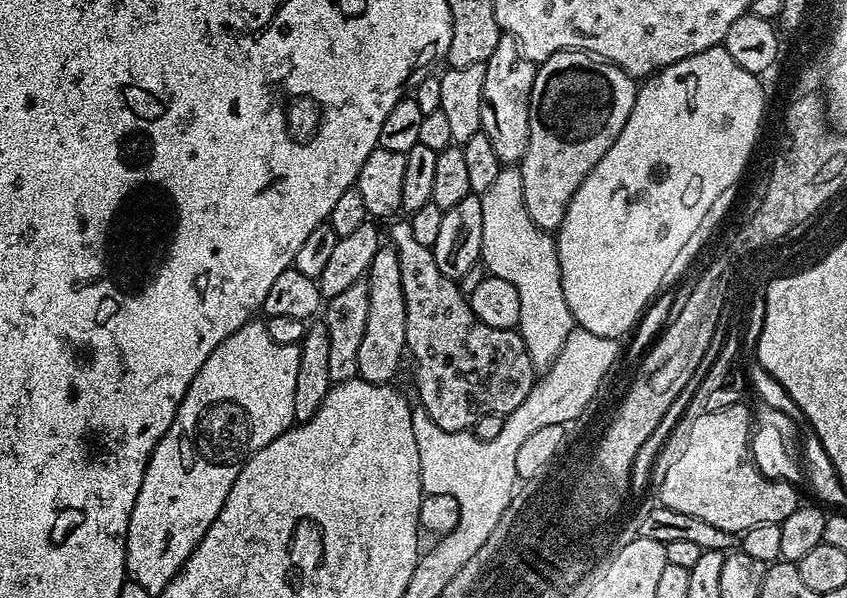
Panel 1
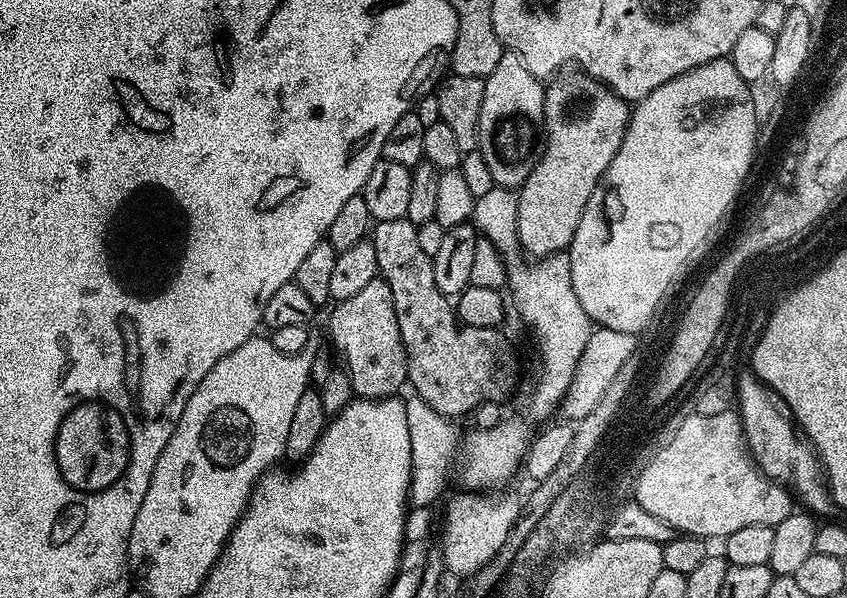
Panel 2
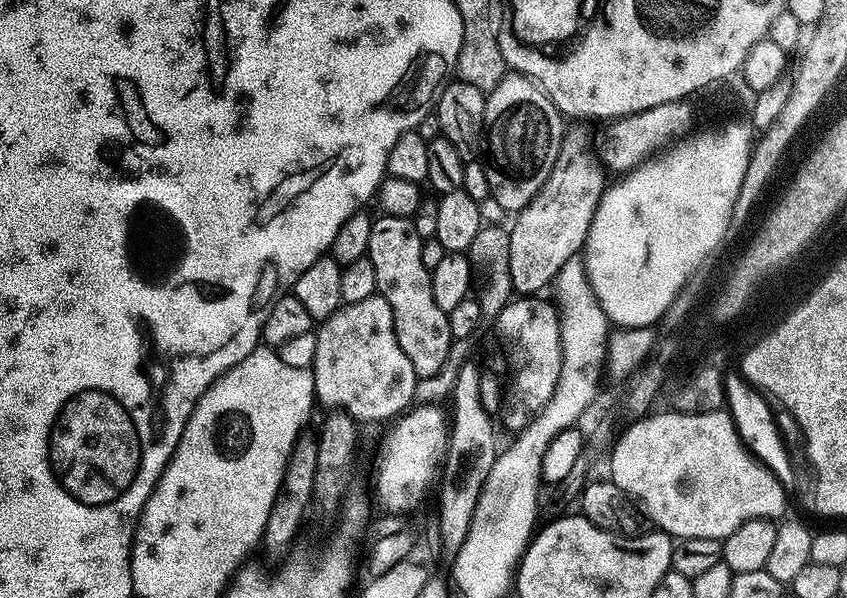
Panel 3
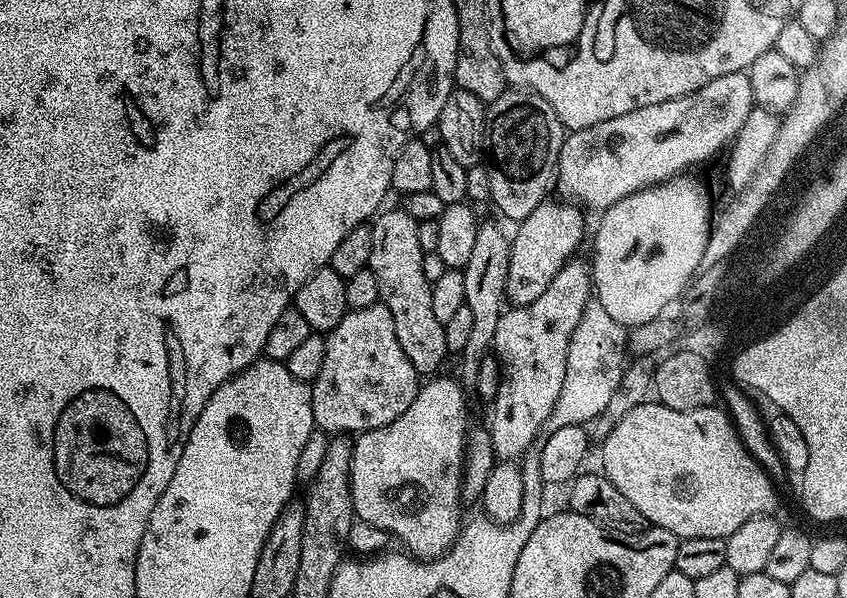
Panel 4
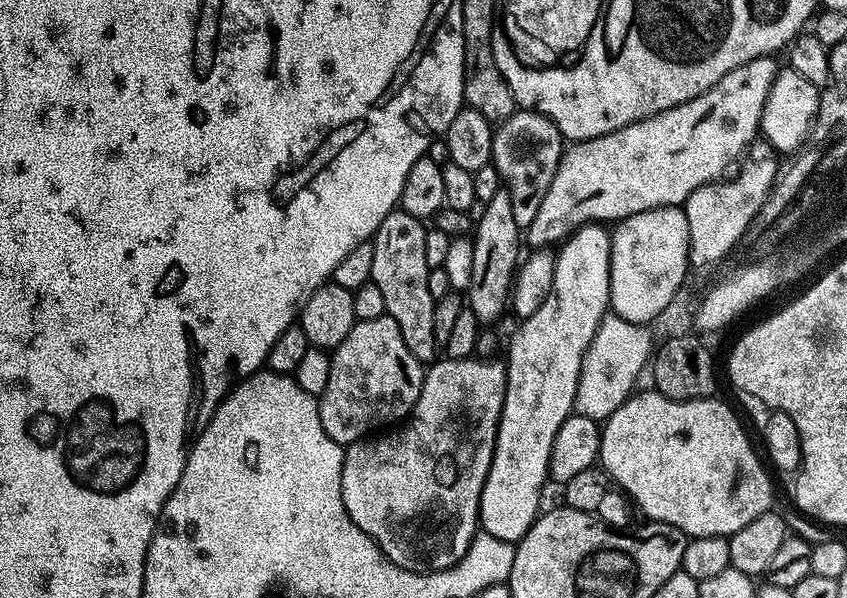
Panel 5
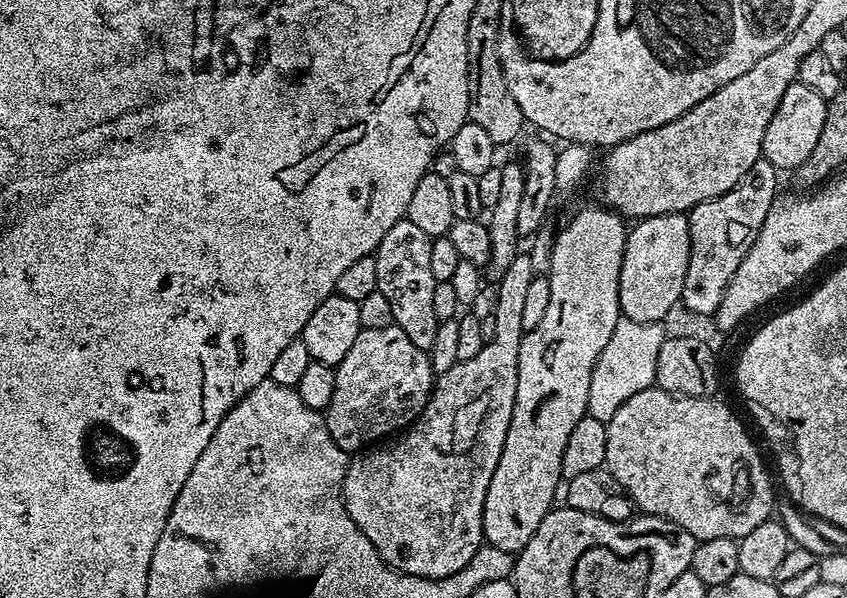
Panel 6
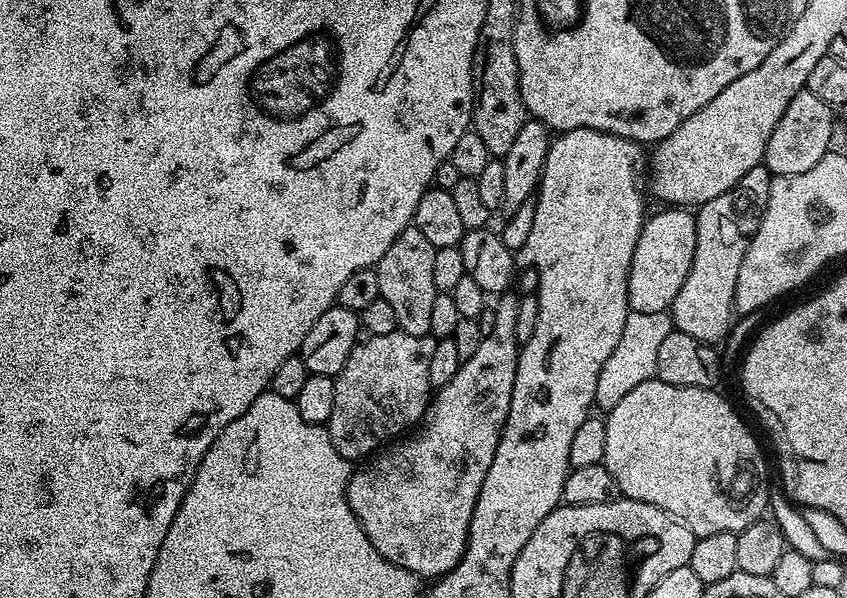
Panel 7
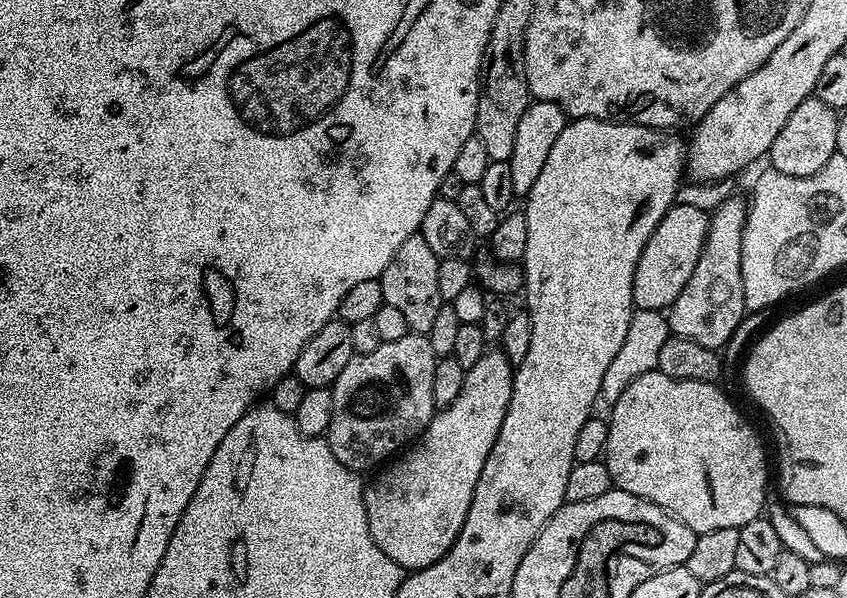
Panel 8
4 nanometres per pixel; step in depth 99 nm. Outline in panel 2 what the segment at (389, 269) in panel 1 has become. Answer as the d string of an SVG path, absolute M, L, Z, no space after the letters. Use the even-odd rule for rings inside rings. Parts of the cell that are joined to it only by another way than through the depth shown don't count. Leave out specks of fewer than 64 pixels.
M383 278L367 284L354 298L335 305L328 328L338 351L344 355L352 391L366 400L383 400L397 395L408 379L408 355L398 330L398 314L394 310L394 294Z

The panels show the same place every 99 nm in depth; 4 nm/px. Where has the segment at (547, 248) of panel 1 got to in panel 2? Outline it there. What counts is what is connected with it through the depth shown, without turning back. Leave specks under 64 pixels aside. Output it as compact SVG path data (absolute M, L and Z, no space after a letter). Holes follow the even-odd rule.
M499 186L491 188L487 194L476 197L472 220L477 233L490 241L504 259L504 269L508 275L506 288L511 303L512 300L516 303L517 314L532 327L536 335L536 344L540 347L540 377L536 380L536 388L530 392L530 396L536 400L536 412L555 413L564 401L566 390L574 378L574 370L582 358L580 348L586 350L586 342L590 342L594 325L586 310L582 310L578 294L574 294L567 251L555 252L553 256L542 256L531 262L526 259L518 238L516 198L517 193L513 189Z

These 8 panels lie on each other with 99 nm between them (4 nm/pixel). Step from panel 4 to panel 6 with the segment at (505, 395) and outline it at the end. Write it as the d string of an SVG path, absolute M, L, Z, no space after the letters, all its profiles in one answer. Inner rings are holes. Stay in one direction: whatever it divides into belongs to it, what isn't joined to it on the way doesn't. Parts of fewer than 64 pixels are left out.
M599 207L582 209L561 232L555 233L552 259L546 271L550 282L550 302L538 326L524 333L522 346L518 350L514 414L508 423L506 442L502 446L494 478L490 478L490 490L486 490L484 503L484 539L498 550L519 554L526 542L530 542L534 530L538 530L542 518L552 511L552 499L558 496L562 484L560 466L566 438L570 438L570 430L574 430L574 426L578 426L587 413L592 368L598 362L598 354L602 354L606 342L610 340L614 326L618 326L622 319L620 263L624 253L626 224L619 212Z

